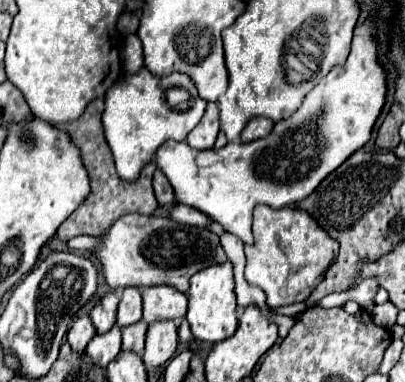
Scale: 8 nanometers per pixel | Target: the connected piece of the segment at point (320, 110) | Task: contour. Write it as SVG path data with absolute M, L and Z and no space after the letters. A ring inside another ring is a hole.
M373 16L357 24L351 44L351 54L345 66L333 66L329 74L303 98L301 108L291 118L275 122L269 136L249 144L229 142L219 150L215 148L193 150L185 142L165 142L165 146L157 150L155 162L161 168L161 172L167 176L169 184L173 186L175 200L179 204L187 204L195 210L201 210L209 220L221 224L229 234L235 234L241 242L253 244L251 218L253 218L253 208L257 204L267 204L277 210L283 206L291 206L299 200L305 200L321 184L325 176L337 170L353 152L357 152L369 142L371 130L385 106L385 96L387 96L387 72L377 60L375 34L377 28Z

